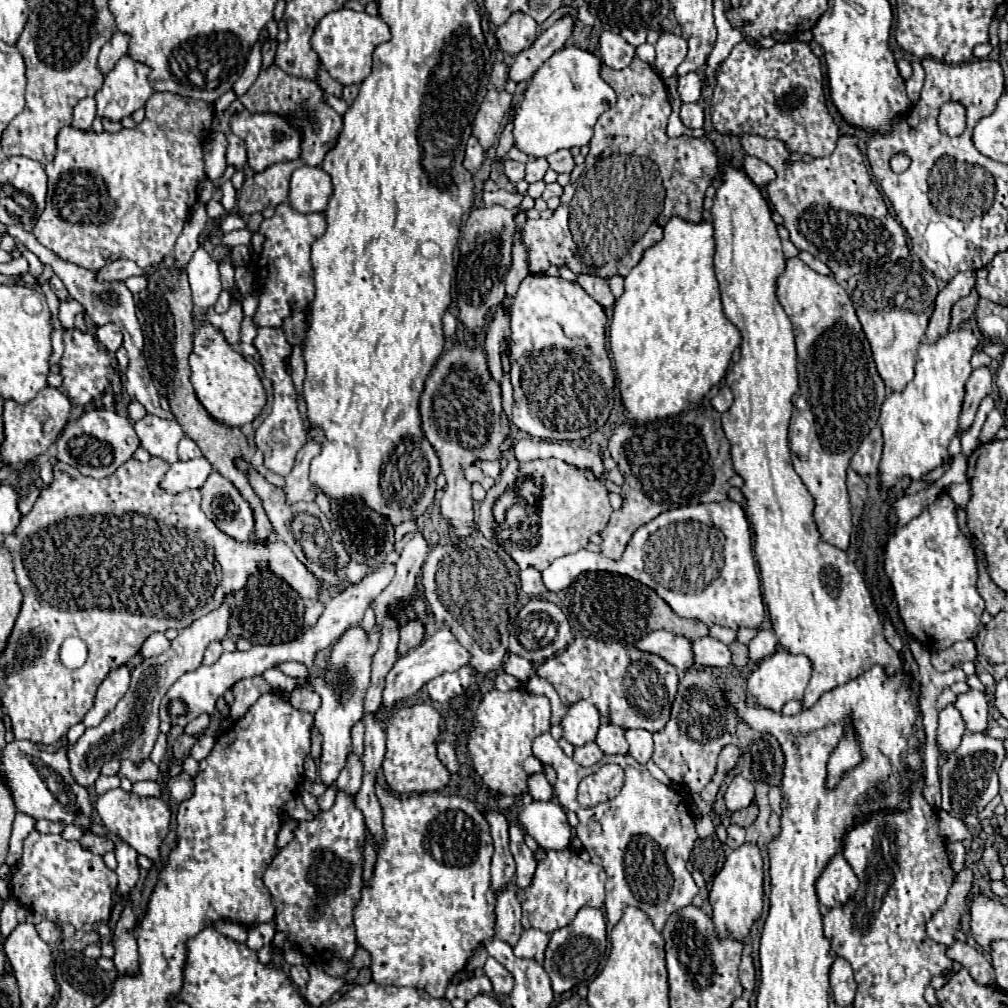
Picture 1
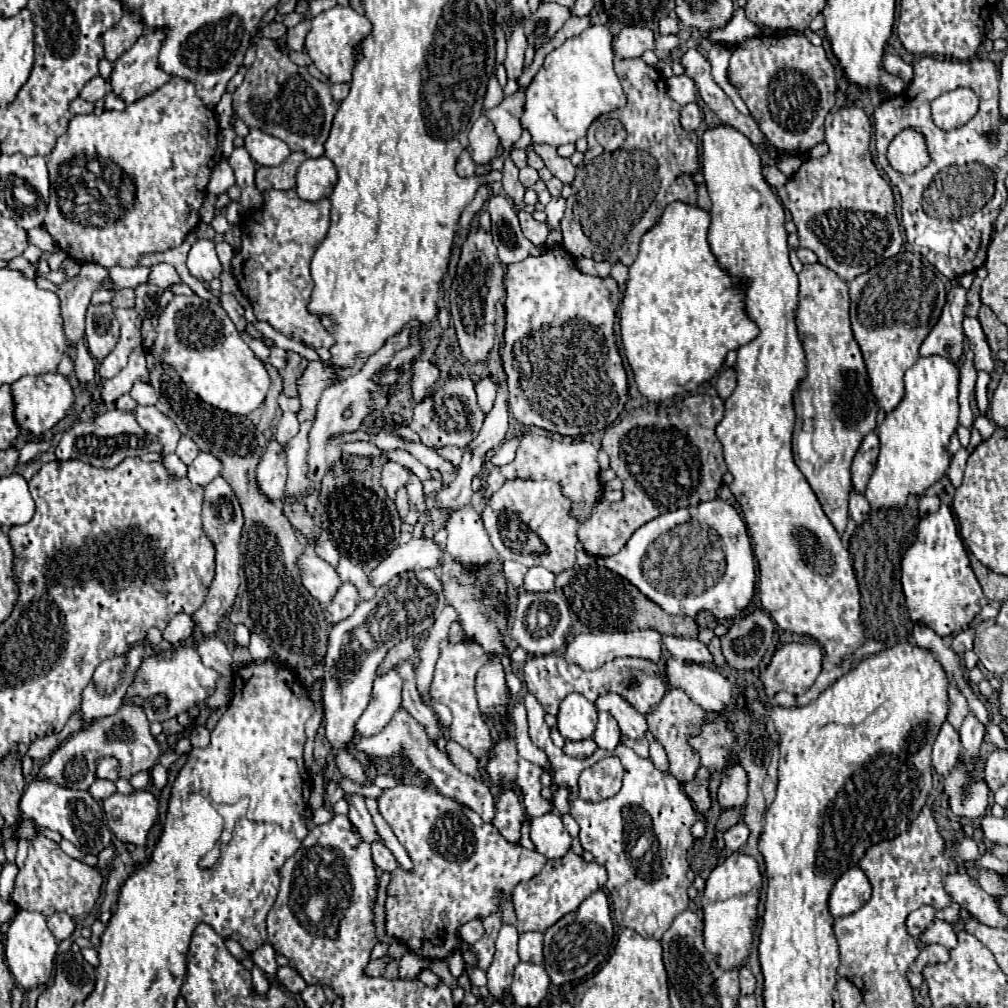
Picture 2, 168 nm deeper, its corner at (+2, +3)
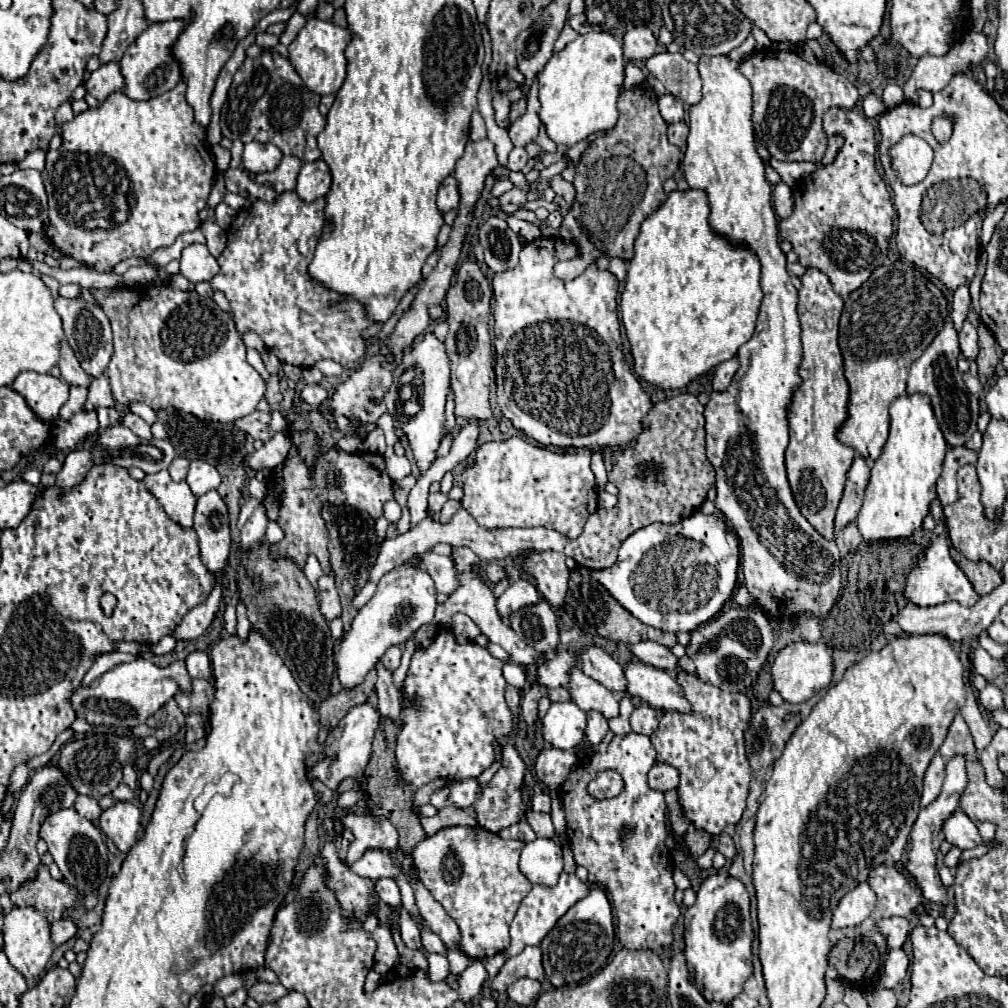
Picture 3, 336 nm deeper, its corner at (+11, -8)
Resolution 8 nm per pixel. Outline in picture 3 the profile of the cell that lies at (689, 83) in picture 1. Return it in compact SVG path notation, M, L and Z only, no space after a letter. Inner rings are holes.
M662 95L658 99L660 105L660 115L666 123L680 123L684 121L684 103L680 103L680 99L676 99L674 95Z

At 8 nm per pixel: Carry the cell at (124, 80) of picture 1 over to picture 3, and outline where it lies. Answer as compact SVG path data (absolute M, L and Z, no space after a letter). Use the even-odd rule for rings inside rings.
M174 19L168 23L150 23L148 29L126 49L124 57L120 59L120 67L124 75L124 93L130 99L136 99L136 101L154 99L170 91L172 87L176 87L176 83L182 79L180 63L172 59L172 43L176 43L176 35L184 31L184 23L188 23L188 19ZM146 79L148 79L148 87L146 87Z

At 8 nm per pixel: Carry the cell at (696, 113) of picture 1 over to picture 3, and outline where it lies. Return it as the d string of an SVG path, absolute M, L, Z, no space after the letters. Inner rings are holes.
M682 121L682 123L674 123L674 125L668 125L668 141L680 149L686 147L686 137L688 137L688 125Z

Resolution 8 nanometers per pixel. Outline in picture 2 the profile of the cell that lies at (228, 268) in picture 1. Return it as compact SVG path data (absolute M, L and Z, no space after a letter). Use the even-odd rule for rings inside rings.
M227 242L217 244L217 256L219 256L221 264L223 264L223 270L225 270L225 272L229 272L229 270L231 270L231 258L233 258L233 250L231 250L231 246L229 246Z

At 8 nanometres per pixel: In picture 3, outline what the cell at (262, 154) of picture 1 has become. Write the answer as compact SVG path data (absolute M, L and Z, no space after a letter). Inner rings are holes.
M246 143L244 145L244 157L242 167L250 173L264 173L278 167L282 159L282 151L272 143Z

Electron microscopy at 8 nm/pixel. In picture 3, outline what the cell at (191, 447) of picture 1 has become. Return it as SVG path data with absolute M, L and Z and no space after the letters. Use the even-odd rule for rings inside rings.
M176 457L174 461L172 461L172 465L170 465L170 477L174 479L174 481L184 481L186 479L186 473L188 473L188 465L190 465L190 461L186 459L186 457Z

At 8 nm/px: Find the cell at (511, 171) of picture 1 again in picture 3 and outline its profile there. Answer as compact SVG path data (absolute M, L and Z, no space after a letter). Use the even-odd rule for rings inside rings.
M514 147L510 151L510 157L508 157L508 169L510 171L520 171L524 165L528 163L528 153L524 147Z

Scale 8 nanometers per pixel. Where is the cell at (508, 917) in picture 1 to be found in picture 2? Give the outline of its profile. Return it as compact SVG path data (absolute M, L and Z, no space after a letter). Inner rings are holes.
M503 924L497 936L497 952L487 970L487 988L493 996L501 996L513 978L513 968L519 962L517 956L517 940L519 932L513 924Z

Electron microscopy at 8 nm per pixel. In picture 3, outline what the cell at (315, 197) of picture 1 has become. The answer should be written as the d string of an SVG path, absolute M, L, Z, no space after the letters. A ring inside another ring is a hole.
M324 159L304 163L298 175L296 193L302 201L316 201L318 197L324 197L328 193L330 183L332 183L332 175Z

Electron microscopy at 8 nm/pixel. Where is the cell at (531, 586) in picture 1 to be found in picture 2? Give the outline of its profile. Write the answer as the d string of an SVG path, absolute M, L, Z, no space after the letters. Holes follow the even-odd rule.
M507 560L507 562L503 562L503 570L505 570L507 580L509 580L515 588L521 590L521 584L523 584L525 572L527 572L529 568L523 566L523 564L519 564L519 562L511 562L511 560Z

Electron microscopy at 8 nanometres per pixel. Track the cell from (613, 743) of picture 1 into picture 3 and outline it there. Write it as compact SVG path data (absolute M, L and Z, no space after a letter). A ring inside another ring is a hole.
M586 711L586 739L590 743L600 743L600 739L606 735L608 731L608 721L604 719L604 715L600 715L600 711Z

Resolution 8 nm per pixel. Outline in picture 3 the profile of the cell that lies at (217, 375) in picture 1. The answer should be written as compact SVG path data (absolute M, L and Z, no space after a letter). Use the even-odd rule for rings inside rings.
M158 283L158 285L146 285L146 287L114 287L114 289L90 289L90 293L94 295L98 307L104 309L106 317L110 319L112 331L114 331L114 355L108 363L108 381L112 387L112 397L116 403L128 407L134 401L146 403L148 407L152 407L154 411L172 407L190 415L196 415L198 419L206 419L206 421L220 421L220 423L232 423L248 413L252 413L258 405L258 401L264 397L266 391L266 383L264 379L258 375L258 371L246 361L246 345L242 341L242 337L238 335L236 327L234 327L234 319L230 313L222 311L212 299L202 299L196 291L176 291L166 283Z

